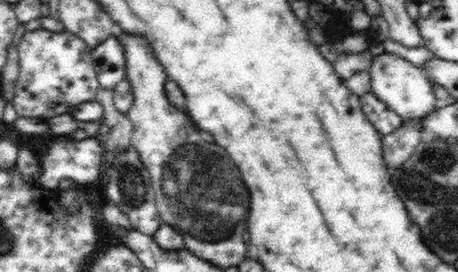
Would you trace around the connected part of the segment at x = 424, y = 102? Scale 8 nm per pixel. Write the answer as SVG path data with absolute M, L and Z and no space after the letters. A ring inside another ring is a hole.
M384 53L374 59L368 75L373 96L384 102L392 112L398 114L403 120L422 120L436 110L437 99L434 90L432 90L433 84L430 83L422 66L412 65L406 59Z

